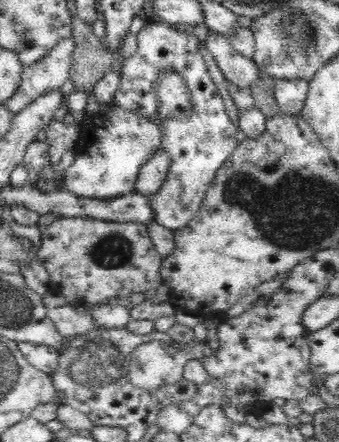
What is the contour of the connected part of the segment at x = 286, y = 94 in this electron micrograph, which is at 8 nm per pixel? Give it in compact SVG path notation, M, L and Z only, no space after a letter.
M278 78L273 87L275 99L279 106L279 112L300 115L306 97L308 97L309 83L302 78Z

